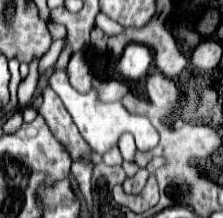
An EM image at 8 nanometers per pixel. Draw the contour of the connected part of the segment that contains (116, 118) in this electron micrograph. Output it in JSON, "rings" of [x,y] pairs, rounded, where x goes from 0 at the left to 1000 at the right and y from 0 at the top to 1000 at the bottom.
{"rings":[[[274,312],[274,321],[238,321],[229,349],[220,349],[220,394],[247,413],[247,431],[283,459],[300,514],[318,523],[327,560],[345,569],[363,624],[399,651],[399,670],[435,697],[435,706],[471,706],[507,661],[525,661],[525,633],[552,615],[552,606],[587,606],[605,624],[605,651],[623,670],[623,688],[677,688],[704,670],[713,651],[713,615],[704,596],[677,578],[677,560],[650,541],[650,532],[614,532],[614,523],[587,523],[561,505],[561,486],[543,468],[444,468],[435,459],[435,422],[408,413],[390,431],[345,431],[345,413],[309,385],[300,367],[300,330]]]}

